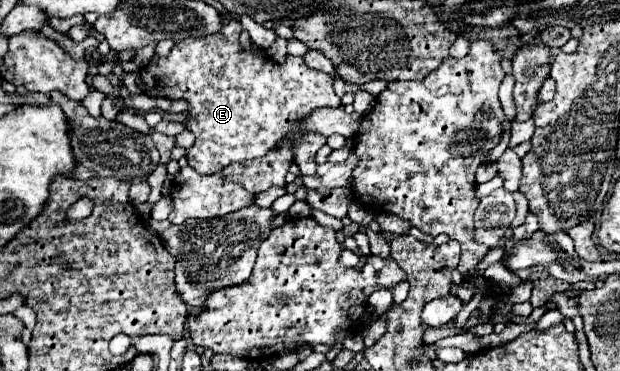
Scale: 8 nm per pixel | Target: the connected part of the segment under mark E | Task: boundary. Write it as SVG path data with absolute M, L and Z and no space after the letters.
M222 18L222 30L218 34L208 34L202 38L186 38L176 42L168 56L154 56L142 70L140 78L144 82L144 92L150 98L168 98L168 100L186 100L186 120L184 128L194 134L194 144L188 148L188 164L200 174L216 174L232 162L242 162L268 154L272 148L278 148L282 138L294 138L294 164L298 164L300 174L314 174L316 152L326 144L326 136L318 132L300 132L300 120L312 114L318 108L338 108L342 106L340 98L332 90L332 76L312 70L298 56L288 56L282 64L272 62L264 52L244 50L238 42L242 26L238 20Z

